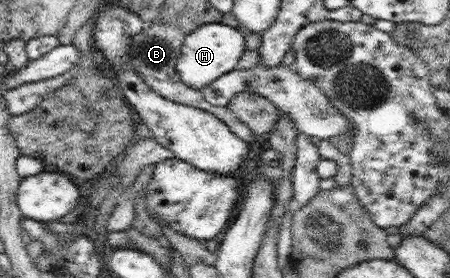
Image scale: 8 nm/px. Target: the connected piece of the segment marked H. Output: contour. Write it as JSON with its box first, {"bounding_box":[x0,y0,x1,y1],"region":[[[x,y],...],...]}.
{"bounding_box":[177,23,246,90],"region":[[[210,23],[199,26],[184,39],[177,60],[177,76],[189,88],[202,90],[223,74],[236,69],[239,59],[246,49],[245,35],[241,29],[225,26],[222,23]]]}

